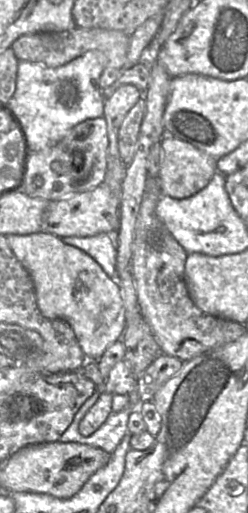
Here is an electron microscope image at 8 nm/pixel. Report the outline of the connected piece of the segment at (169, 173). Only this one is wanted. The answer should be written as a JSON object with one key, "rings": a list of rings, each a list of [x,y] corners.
{"rings":[[[165,131],[161,141],[161,168],[159,183],[163,194],[176,199],[185,199],[204,189],[218,171],[216,158],[200,151],[195,146],[172,136]]]}

